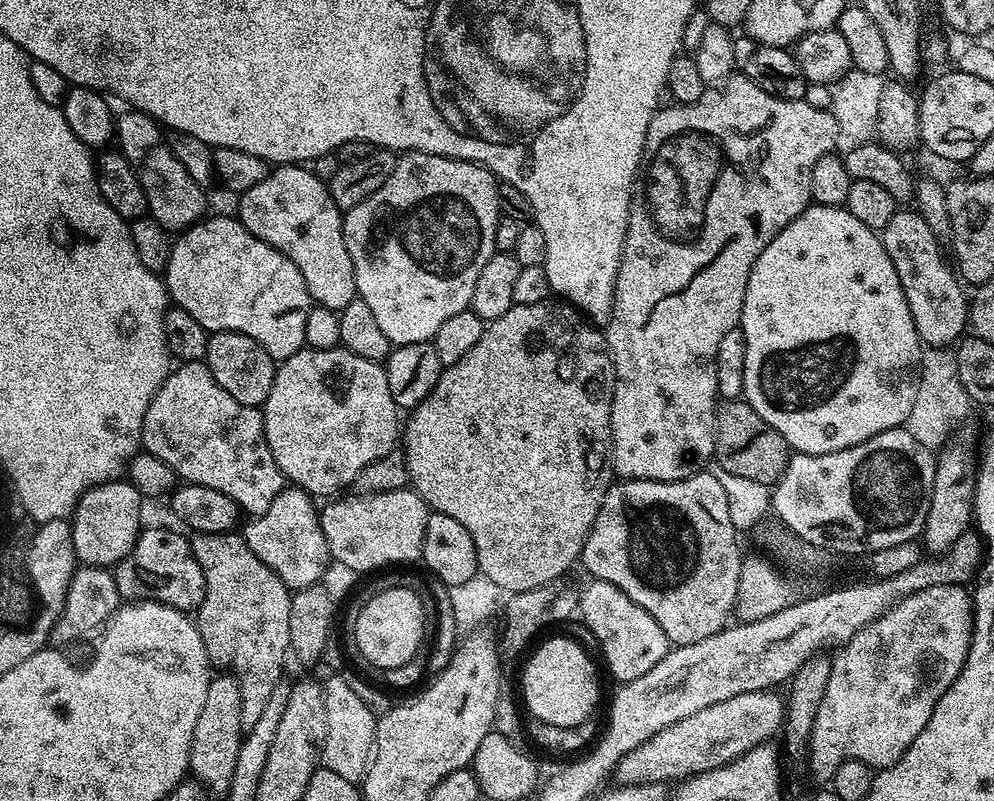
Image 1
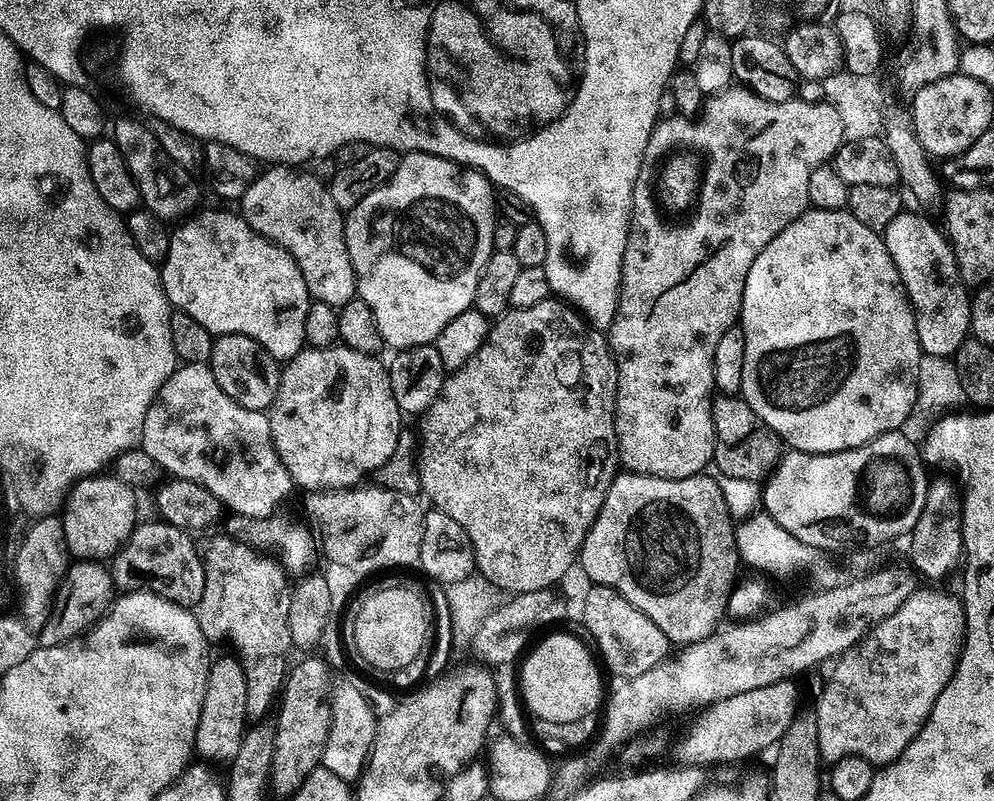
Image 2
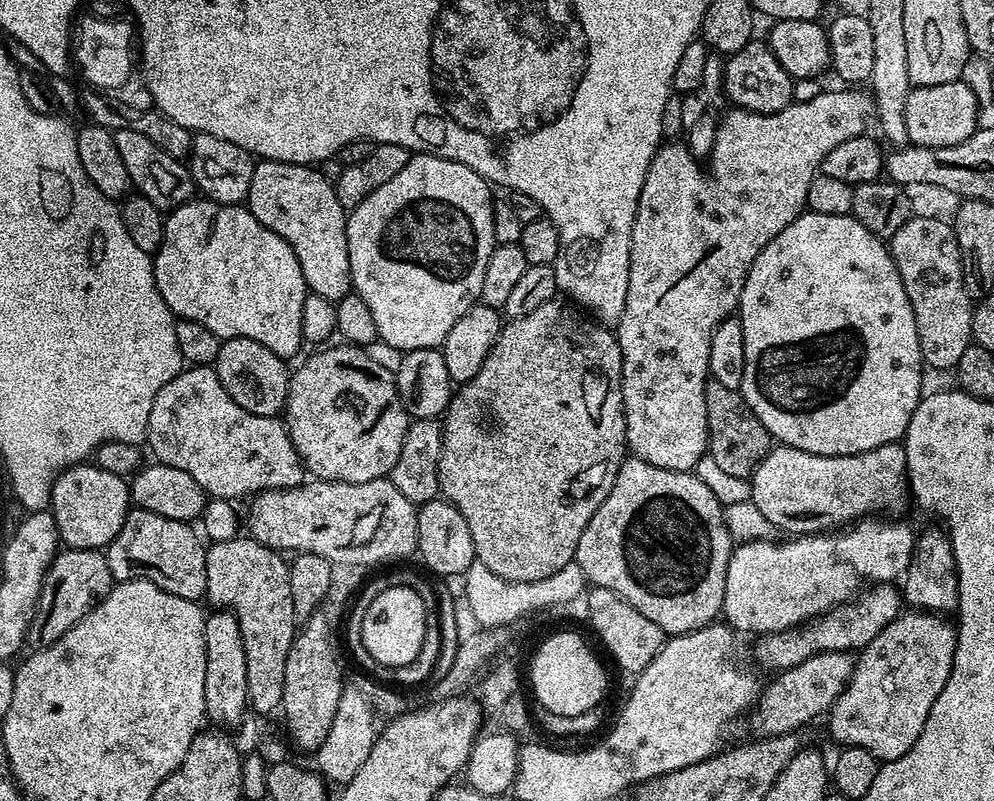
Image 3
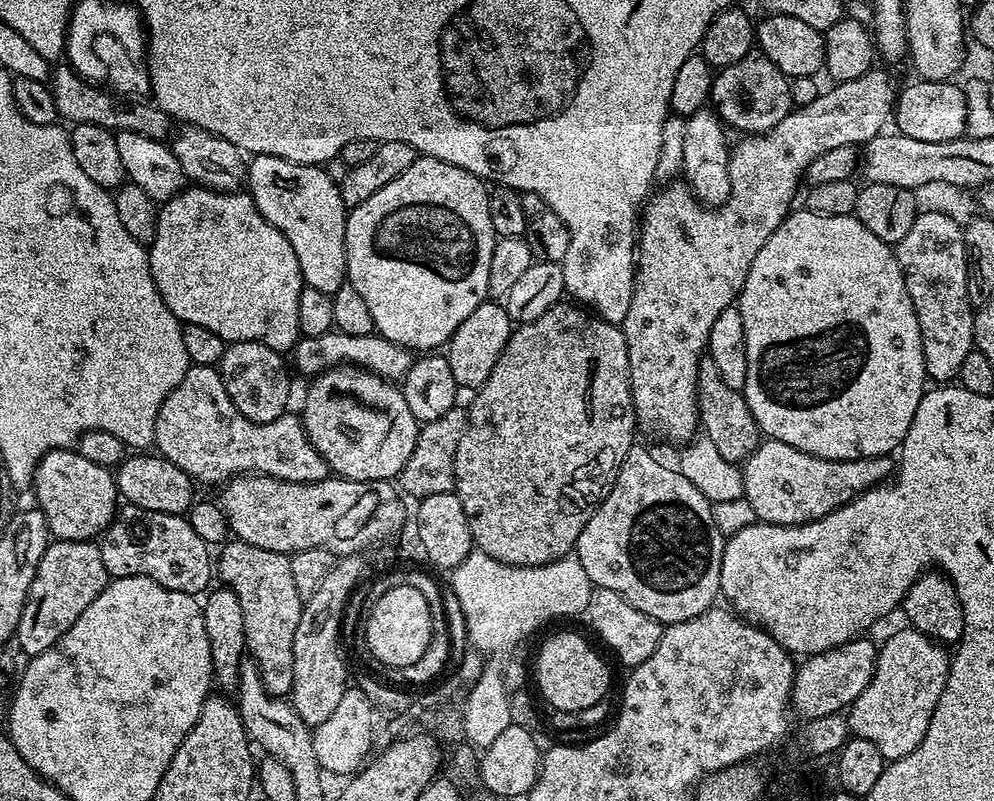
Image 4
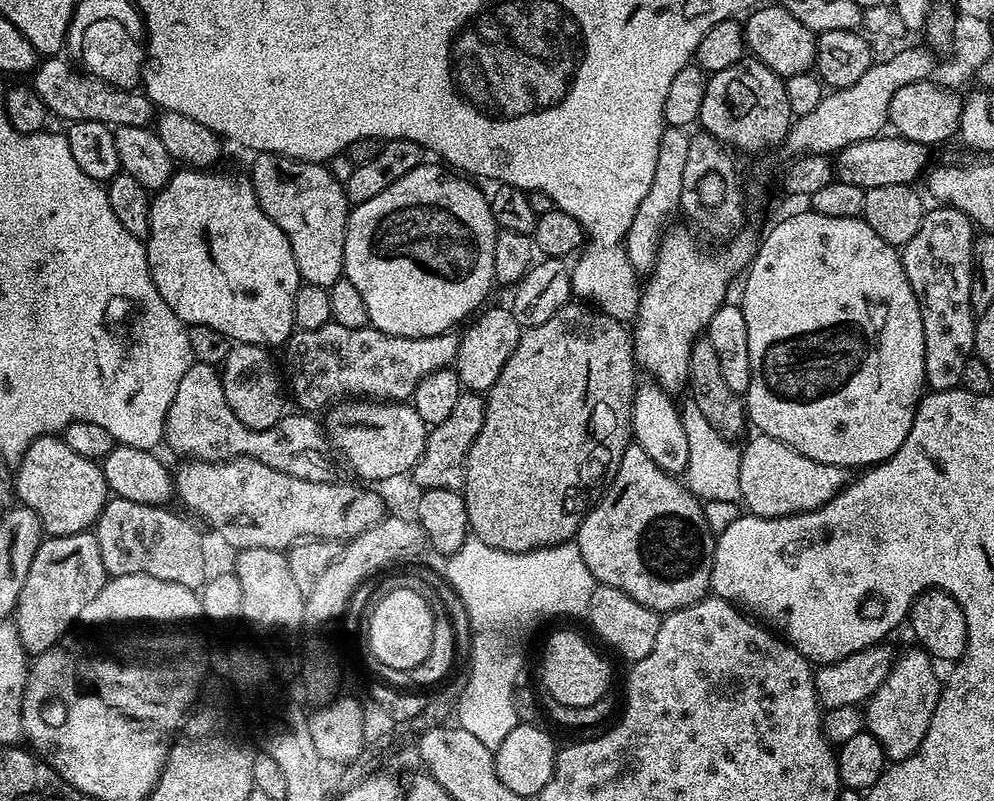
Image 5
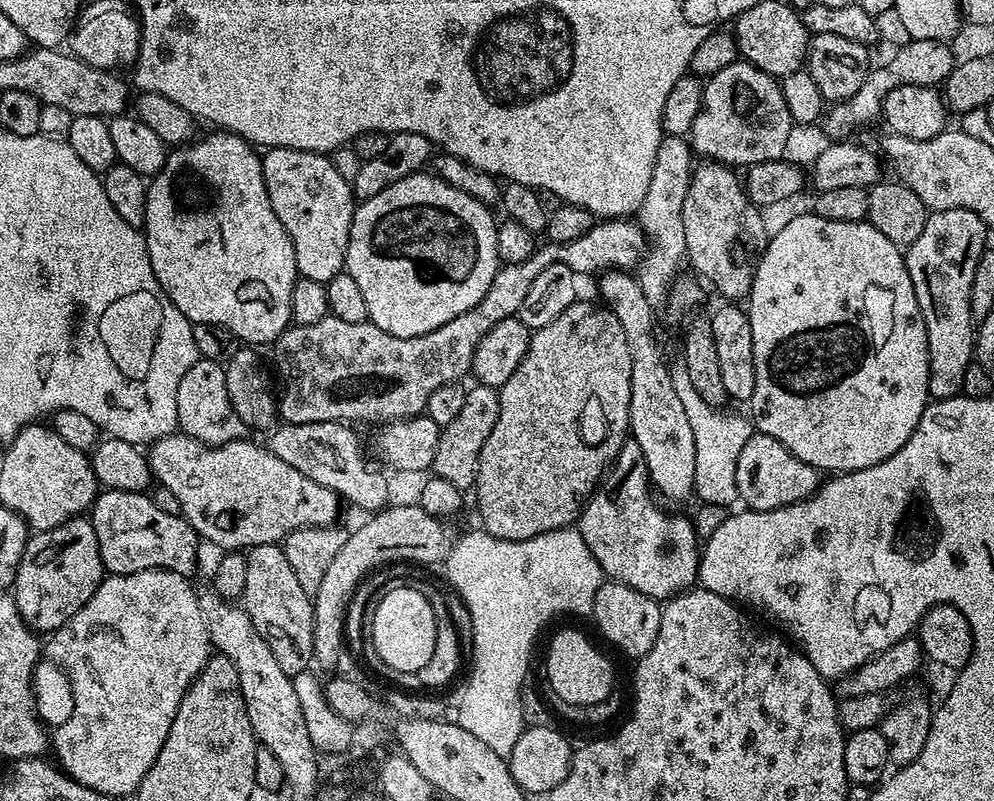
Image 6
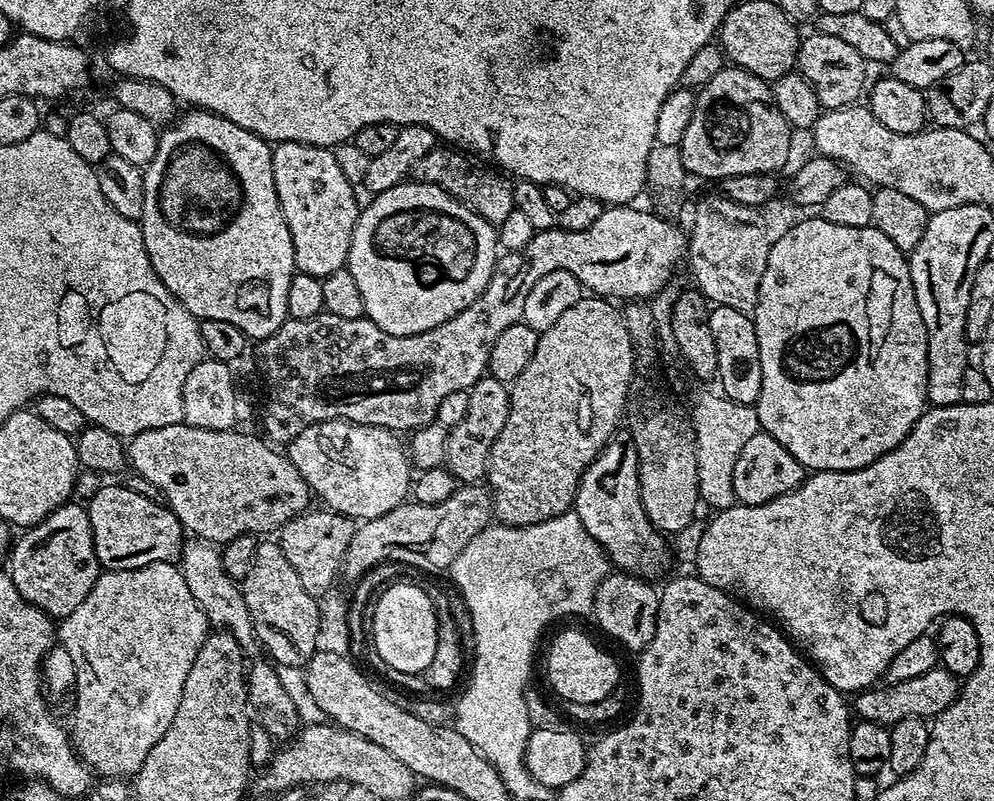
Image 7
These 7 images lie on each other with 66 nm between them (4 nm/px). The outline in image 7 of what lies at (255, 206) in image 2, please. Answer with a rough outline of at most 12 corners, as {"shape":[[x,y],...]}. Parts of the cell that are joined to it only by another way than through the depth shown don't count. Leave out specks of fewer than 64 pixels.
{"shape":[[281,140],[296,271],[345,267],[360,208],[332,149]]}

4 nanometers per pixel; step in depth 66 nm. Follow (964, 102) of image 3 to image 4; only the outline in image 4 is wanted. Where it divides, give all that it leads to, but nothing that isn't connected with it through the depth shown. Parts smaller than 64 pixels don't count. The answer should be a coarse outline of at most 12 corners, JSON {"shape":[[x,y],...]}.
{"shape":[[913,79],[899,89],[894,128],[918,142],[967,130],[963,87]]}

